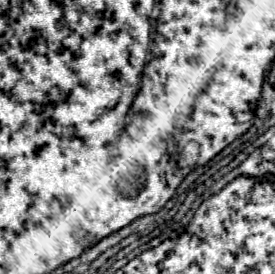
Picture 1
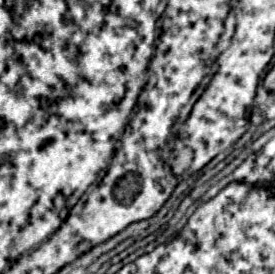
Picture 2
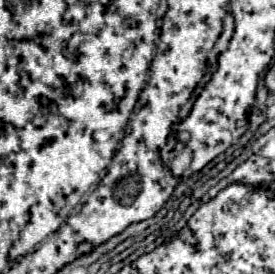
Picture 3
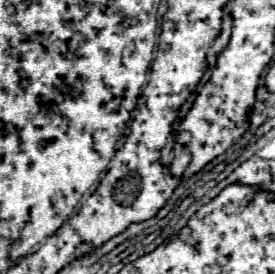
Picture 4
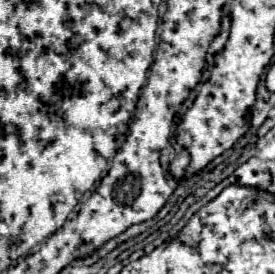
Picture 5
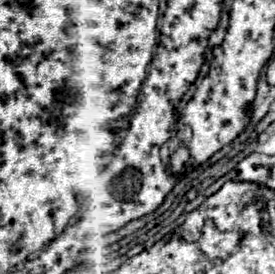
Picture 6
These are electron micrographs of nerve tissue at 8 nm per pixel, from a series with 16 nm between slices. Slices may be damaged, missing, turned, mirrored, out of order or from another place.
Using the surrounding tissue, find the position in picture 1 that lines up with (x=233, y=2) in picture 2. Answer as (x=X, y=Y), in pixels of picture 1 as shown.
(x=229, y=8)

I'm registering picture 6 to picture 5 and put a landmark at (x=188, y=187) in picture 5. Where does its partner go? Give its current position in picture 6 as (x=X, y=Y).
(x=188, y=182)

